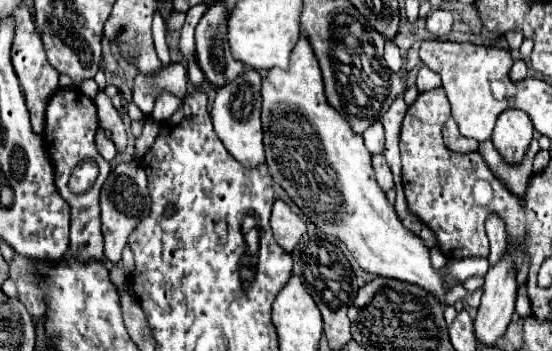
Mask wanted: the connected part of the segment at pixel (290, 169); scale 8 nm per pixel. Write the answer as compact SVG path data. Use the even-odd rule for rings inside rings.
M301 36L285 70L267 72L261 96L269 172L317 230L343 242L365 272L417 284L445 302L441 272L431 266L427 246L403 228L395 208L377 186L363 136L349 130L349 122L325 102L319 62L307 38Z

